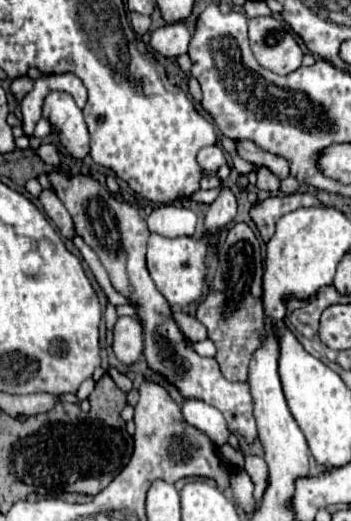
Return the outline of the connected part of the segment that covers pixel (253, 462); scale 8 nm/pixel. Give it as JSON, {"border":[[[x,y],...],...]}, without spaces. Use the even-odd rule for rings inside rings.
{"border":[[[255,455],[245,457],[243,469],[249,473],[249,477],[251,477],[253,485],[255,485],[253,497],[255,497],[255,501],[259,501],[263,497],[265,487],[267,487],[267,465],[265,465],[263,457],[255,457]]]}

